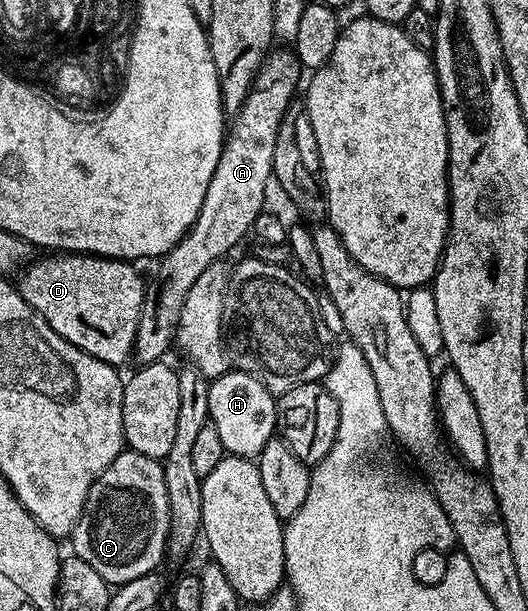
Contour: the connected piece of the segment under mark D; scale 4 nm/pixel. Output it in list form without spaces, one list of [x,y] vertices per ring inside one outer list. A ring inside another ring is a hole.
[[[46,254],[43,260],[31,259],[24,271],[17,277],[18,293],[48,322],[60,338],[72,342],[80,350],[92,354],[100,362],[122,366],[131,359],[136,338],[136,326],[140,322],[142,303],[146,297],[147,285],[142,284],[142,276],[135,265],[128,260],[111,260],[109,256],[91,256],[89,254]]]

